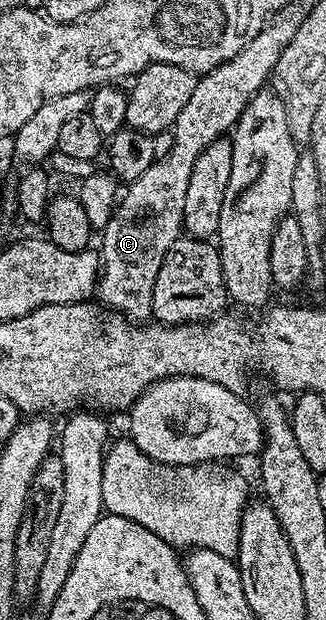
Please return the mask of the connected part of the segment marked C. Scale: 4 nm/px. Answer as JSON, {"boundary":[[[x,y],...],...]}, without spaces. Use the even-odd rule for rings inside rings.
{"boundary":[[[277,16],[271,23],[265,24],[262,32],[254,35],[254,39],[250,39],[250,43],[246,43],[234,59],[197,80],[190,103],[182,107],[170,130],[172,146],[168,154],[157,156],[154,164],[125,188],[128,189],[125,193],[123,190],[112,218],[103,226],[104,242],[98,245],[102,262],[98,297],[107,308],[116,310],[129,322],[144,323],[152,317],[154,283],[158,279],[158,271],[162,271],[162,259],[166,259],[166,251],[170,251],[170,247],[174,247],[176,240],[182,236],[186,187],[190,184],[190,171],[194,171],[194,159],[198,159],[210,143],[225,136],[235,126],[248,106],[248,100],[267,86],[264,84],[273,76],[286,43],[294,39],[297,22],[284,16]]]}

